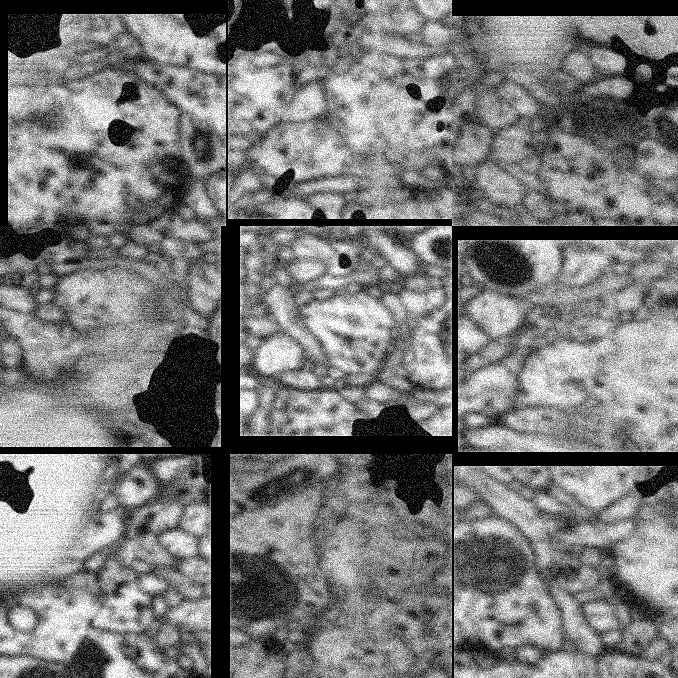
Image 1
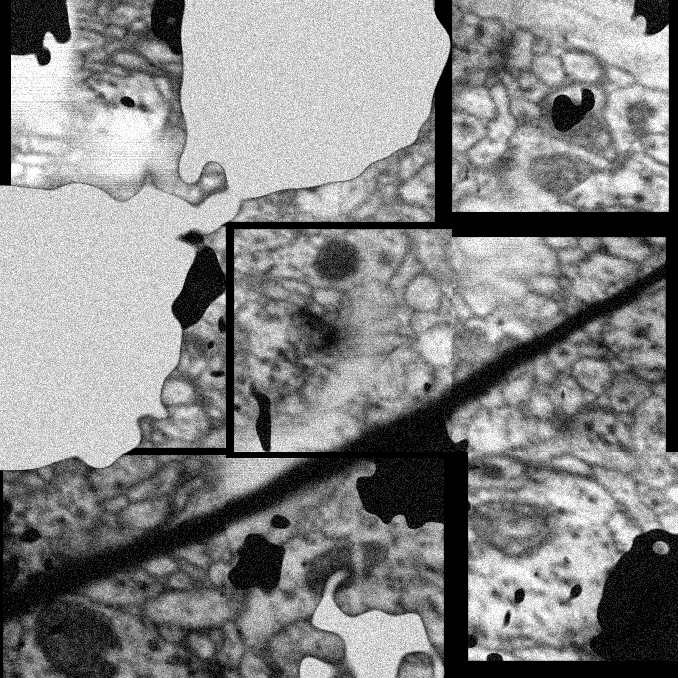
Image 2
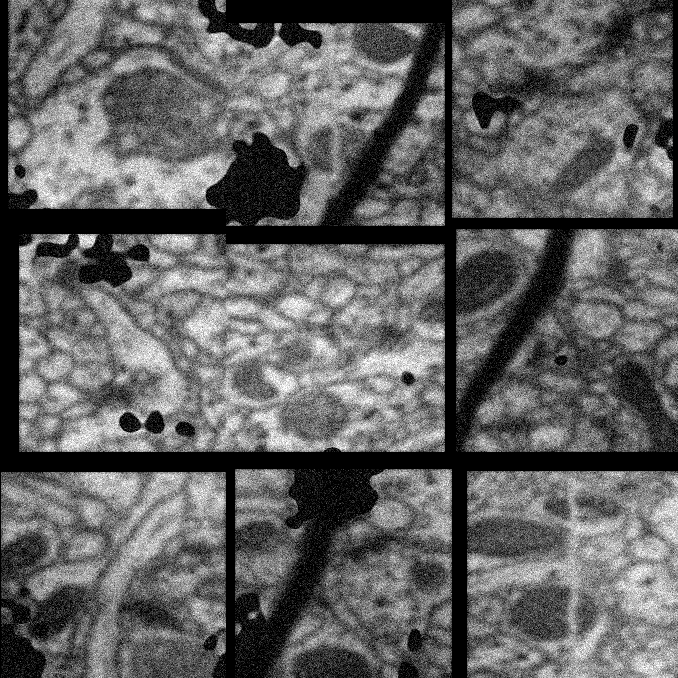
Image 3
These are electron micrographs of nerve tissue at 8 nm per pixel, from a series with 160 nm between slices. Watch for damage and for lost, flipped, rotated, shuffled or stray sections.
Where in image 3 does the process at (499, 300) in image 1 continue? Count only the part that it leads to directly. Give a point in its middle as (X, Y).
(390, 584)

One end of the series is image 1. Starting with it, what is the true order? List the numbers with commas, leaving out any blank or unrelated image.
1, 2, 3

